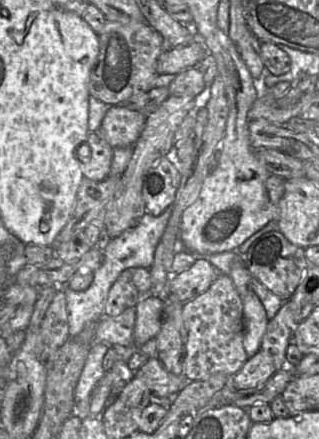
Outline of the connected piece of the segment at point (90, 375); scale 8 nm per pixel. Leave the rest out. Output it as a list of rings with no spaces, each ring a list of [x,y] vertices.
[[[103,342],[94,343],[89,351],[84,368],[75,389],[74,415],[84,420],[90,415],[90,399],[96,385],[105,375],[103,359],[110,345]]]

